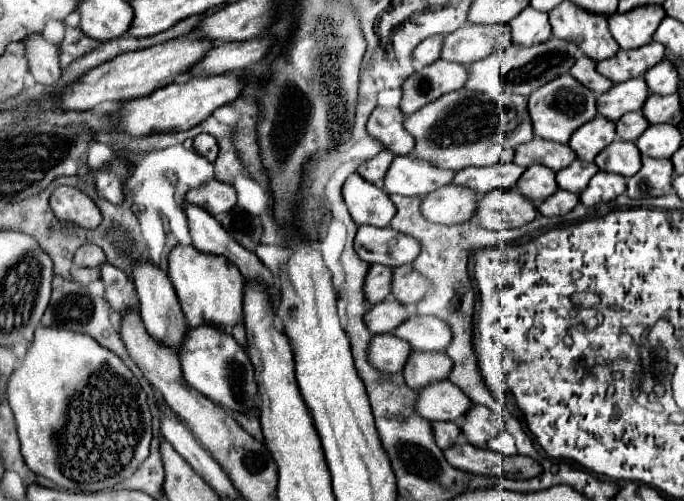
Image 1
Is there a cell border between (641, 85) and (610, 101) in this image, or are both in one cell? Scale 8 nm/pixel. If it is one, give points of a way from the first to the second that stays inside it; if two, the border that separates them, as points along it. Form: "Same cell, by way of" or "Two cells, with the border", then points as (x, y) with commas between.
Same cell, by way of (620, 92)

